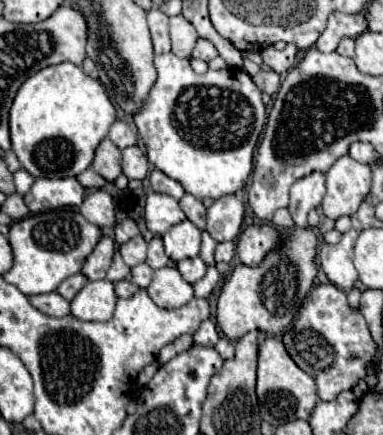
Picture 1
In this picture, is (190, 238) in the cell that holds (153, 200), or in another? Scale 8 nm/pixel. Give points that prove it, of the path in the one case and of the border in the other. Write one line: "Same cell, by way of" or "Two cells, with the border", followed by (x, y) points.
Two cells, with the border (162, 236), (164, 235), (164, 233), (167, 233), (172, 227), (175, 227), (178, 223), (185, 221), (187, 218)

